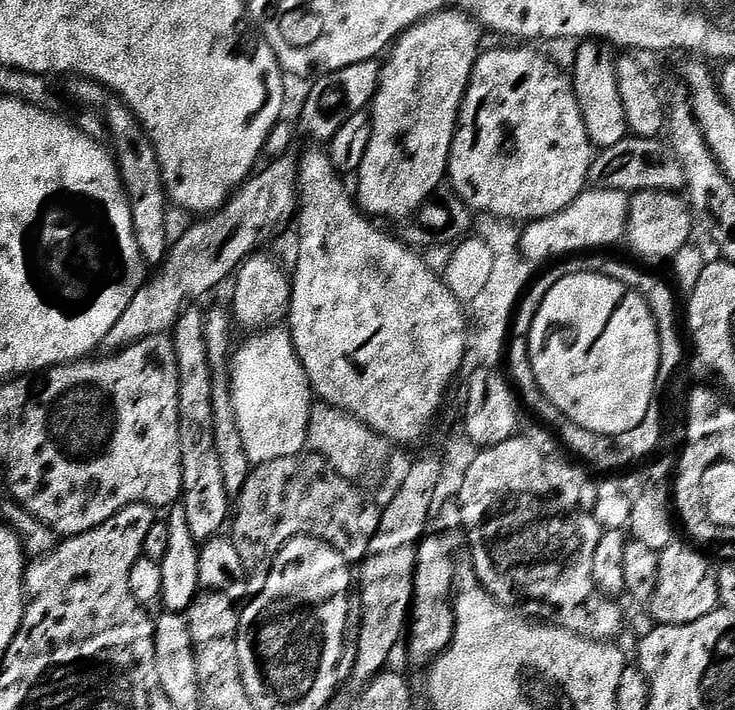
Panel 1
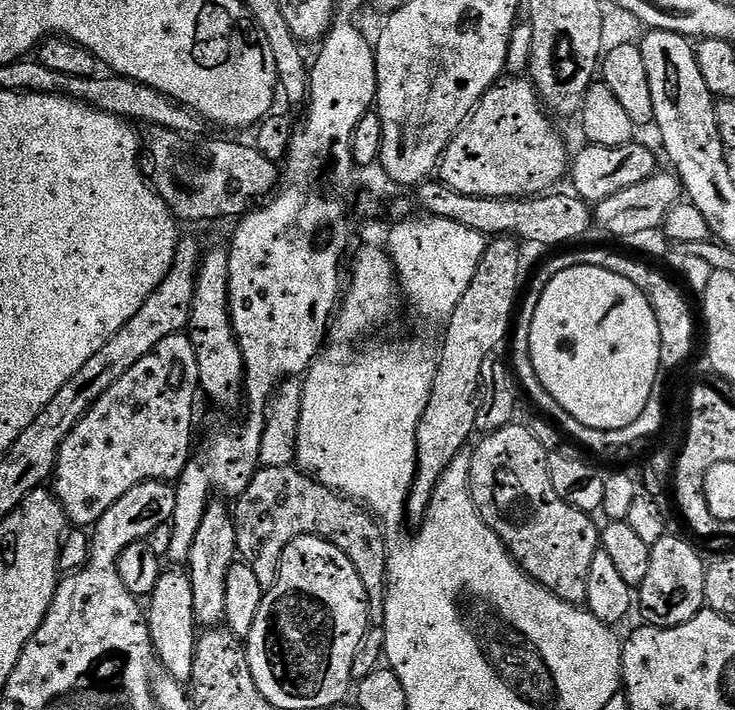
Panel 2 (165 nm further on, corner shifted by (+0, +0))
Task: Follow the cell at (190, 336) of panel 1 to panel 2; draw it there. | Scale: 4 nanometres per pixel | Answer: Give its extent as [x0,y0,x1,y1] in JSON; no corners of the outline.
[186,503,237,626]

